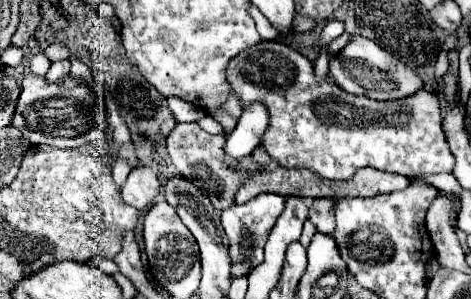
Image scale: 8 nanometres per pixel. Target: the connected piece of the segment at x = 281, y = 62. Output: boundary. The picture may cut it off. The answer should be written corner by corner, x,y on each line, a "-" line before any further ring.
262,41
238,53
226,67
226,81
230,85
230,95
238,97
242,109
248,109
254,101
266,105
270,121
262,137
262,147
278,165
308,169
330,181
350,179
362,167
394,171
410,179
418,175
452,173
454,169
454,155
442,133
438,95
426,89
418,89
418,93
398,101
374,101
362,95
350,95
328,79
316,79
312,61
280,41

